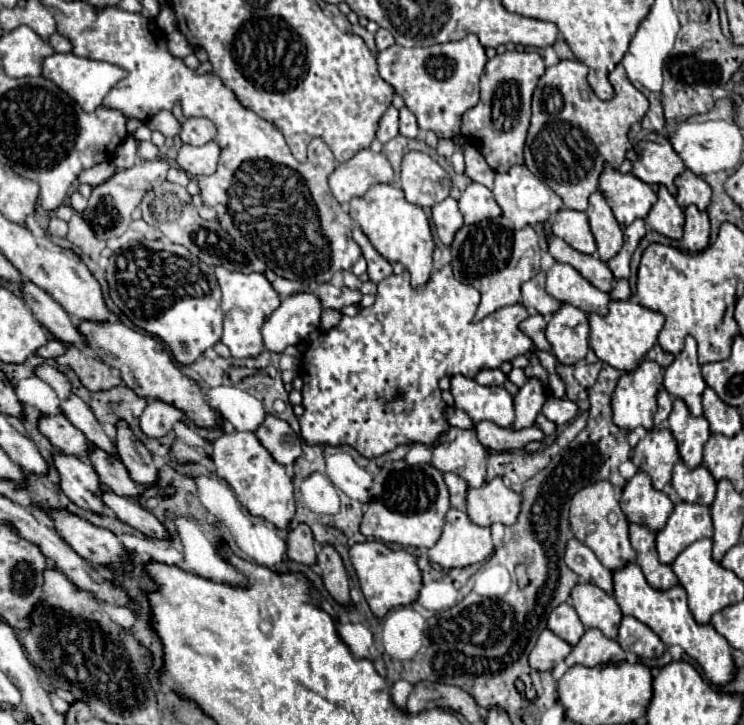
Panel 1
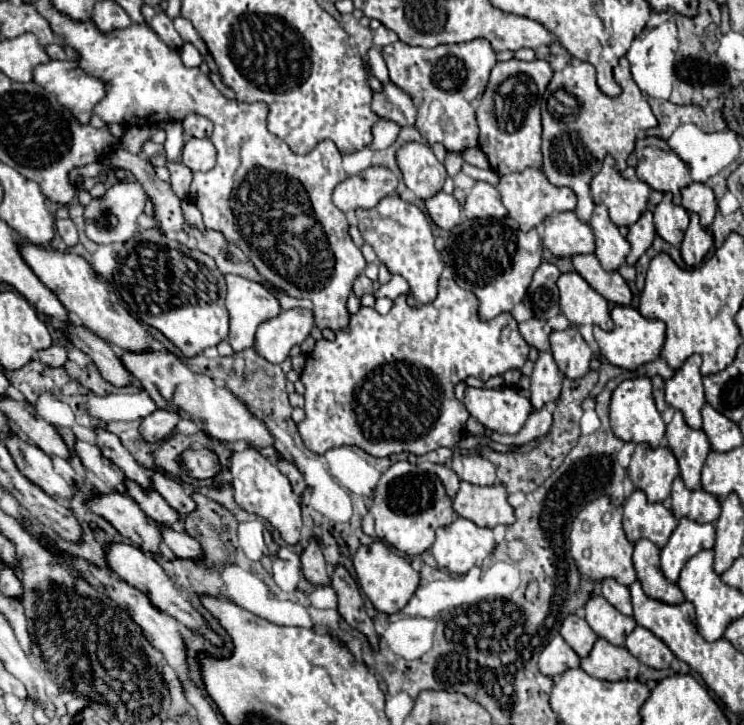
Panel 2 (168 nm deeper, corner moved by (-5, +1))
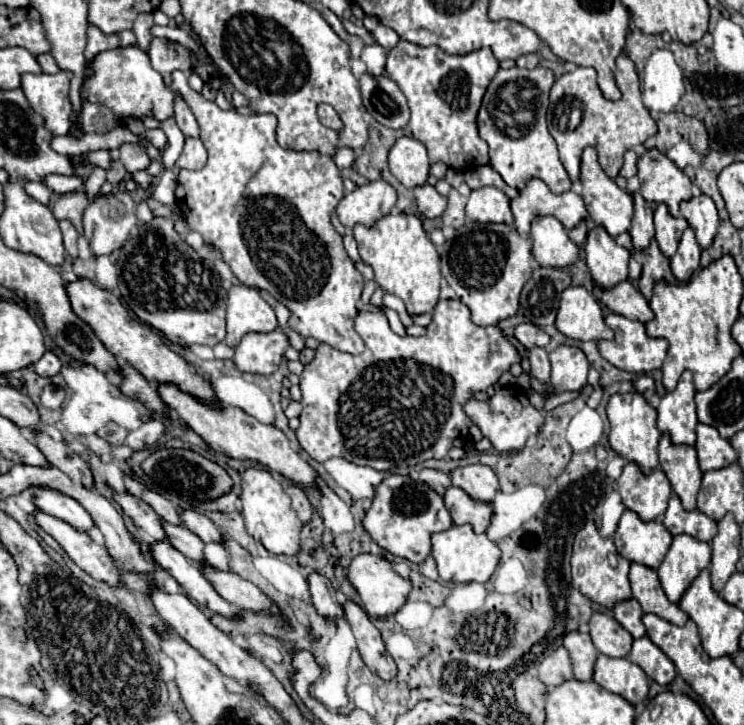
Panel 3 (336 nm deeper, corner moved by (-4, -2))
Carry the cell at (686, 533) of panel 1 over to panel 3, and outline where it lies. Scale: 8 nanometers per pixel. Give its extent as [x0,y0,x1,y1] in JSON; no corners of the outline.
[656,534,710,604]

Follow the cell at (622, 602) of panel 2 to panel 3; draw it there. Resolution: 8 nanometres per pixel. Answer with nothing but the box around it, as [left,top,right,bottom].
[612,600,646,638]

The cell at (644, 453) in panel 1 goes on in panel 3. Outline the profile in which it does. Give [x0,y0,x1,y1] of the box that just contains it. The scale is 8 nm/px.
[616,462,672,522]

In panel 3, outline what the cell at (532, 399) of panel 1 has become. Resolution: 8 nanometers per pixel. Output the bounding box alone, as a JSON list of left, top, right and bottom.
[528,348,550,386]

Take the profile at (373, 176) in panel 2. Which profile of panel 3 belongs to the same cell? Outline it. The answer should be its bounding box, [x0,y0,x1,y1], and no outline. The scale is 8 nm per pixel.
[336,180,396,230]

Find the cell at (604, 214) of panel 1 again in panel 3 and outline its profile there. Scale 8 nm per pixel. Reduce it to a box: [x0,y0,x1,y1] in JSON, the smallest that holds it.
[584,226,630,290]

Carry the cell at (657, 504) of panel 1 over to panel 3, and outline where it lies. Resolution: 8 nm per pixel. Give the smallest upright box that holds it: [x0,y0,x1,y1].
[614,510,672,570]

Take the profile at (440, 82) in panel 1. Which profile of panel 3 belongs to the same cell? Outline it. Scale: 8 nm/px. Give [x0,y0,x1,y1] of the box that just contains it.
[386,40,498,170]

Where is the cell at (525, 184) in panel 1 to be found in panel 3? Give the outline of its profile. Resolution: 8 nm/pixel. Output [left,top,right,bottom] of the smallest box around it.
[512,178,586,234]

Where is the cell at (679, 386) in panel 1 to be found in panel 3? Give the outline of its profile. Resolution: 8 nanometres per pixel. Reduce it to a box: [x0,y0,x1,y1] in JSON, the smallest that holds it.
[658,370,696,446]

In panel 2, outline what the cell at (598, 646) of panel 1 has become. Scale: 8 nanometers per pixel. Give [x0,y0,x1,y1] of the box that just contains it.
[581,639,639,679]

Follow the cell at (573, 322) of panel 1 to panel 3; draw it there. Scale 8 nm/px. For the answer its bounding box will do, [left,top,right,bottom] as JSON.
[550,346,590,392]

